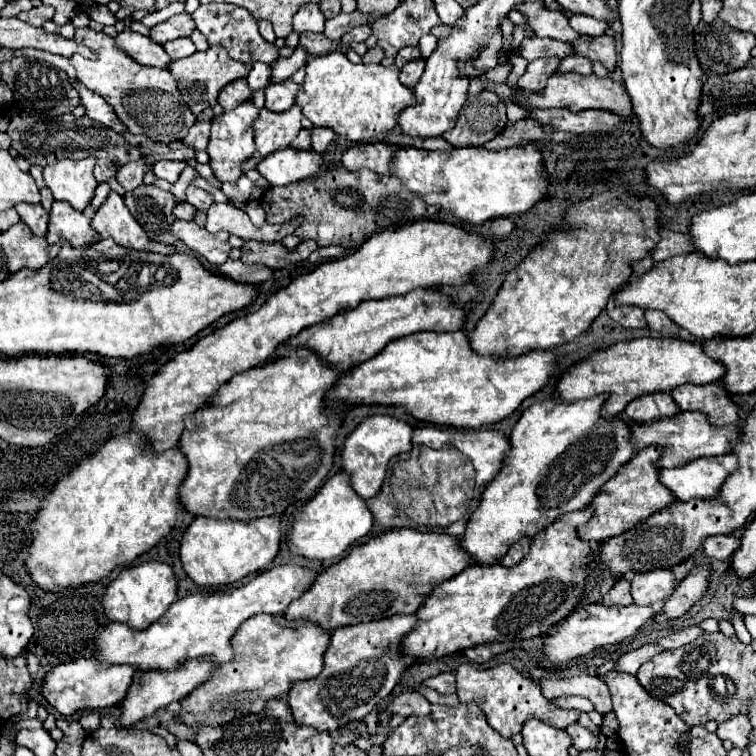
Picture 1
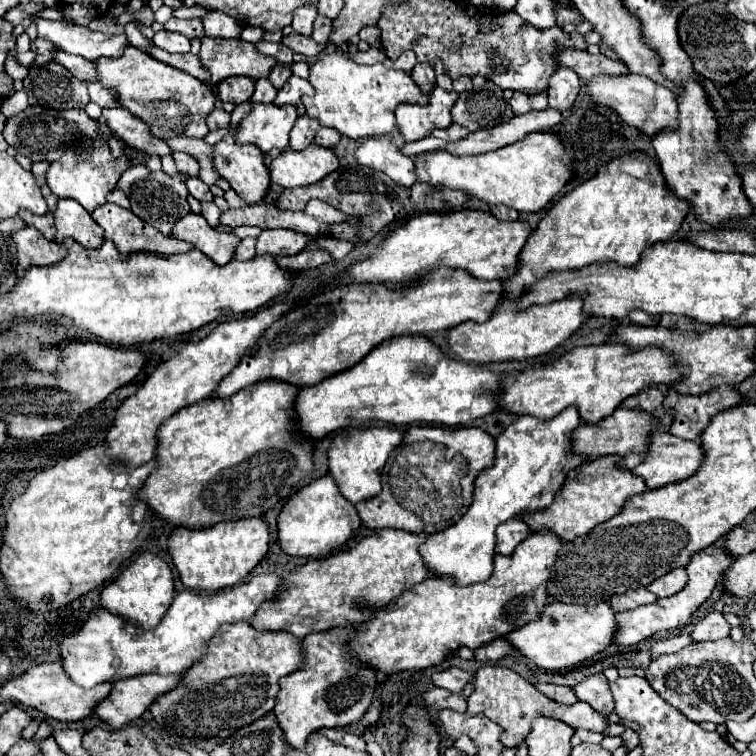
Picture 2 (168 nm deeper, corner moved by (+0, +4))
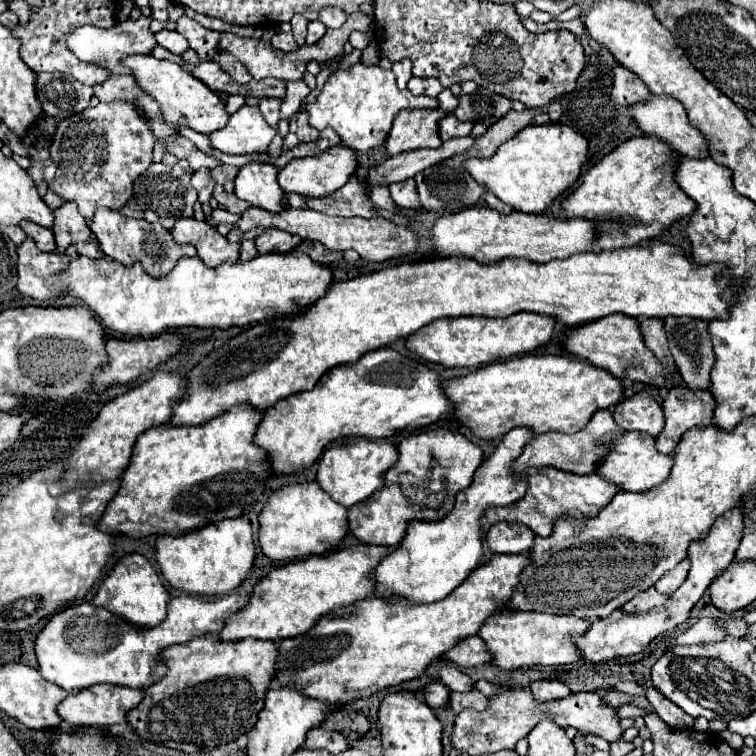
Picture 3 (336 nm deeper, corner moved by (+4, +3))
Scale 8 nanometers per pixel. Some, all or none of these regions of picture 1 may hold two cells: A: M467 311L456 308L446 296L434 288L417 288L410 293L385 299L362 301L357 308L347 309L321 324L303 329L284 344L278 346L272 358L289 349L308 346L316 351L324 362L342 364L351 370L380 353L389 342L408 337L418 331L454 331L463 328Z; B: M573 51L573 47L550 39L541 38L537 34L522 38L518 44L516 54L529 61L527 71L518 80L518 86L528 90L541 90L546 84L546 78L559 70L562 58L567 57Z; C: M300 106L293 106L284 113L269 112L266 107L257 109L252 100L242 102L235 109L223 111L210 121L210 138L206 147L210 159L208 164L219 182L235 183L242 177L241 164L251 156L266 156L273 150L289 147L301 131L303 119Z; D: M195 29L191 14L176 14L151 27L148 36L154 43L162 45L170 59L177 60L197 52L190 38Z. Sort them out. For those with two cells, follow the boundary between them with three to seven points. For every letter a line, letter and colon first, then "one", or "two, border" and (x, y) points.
A: one
B: two, border (561, 58), (556, 55), (547, 55), (540, 56), (529, 62)
C: two, border (260, 110), (252, 125), (253, 144), (257, 153)
D: two, border (189, 37), (181, 36), (169, 40), (162, 46)

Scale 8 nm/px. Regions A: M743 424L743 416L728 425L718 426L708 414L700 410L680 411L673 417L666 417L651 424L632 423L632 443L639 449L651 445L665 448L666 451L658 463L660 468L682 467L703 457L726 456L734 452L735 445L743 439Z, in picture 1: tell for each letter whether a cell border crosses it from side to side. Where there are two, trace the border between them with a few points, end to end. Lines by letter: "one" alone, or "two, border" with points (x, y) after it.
A: one

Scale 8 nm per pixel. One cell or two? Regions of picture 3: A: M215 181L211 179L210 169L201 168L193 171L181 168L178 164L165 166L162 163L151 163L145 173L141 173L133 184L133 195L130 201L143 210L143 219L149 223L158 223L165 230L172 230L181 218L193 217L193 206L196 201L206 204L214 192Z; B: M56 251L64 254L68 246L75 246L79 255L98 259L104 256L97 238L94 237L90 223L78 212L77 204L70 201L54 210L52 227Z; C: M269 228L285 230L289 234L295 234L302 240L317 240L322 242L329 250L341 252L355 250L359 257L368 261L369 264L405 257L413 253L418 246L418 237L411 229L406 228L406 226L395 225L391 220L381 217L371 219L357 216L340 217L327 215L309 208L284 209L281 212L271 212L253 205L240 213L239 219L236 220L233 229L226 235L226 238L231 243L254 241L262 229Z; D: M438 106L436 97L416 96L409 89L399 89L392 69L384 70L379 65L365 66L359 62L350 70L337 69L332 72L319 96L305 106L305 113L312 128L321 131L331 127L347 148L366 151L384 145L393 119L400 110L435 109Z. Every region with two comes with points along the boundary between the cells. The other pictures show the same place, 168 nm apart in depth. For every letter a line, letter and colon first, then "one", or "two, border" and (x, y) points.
A: two, border (193, 171), (189, 182), (196, 191), (198, 200)
B: one
C: two, border (234, 227), (238, 227), (243, 231), (251, 228), (261, 229)
D: one

